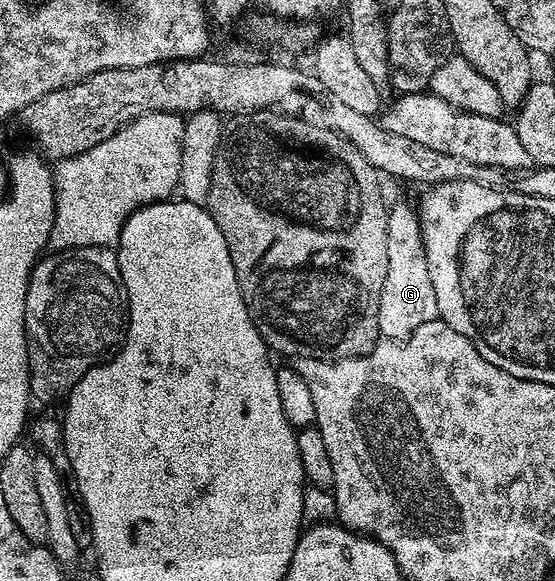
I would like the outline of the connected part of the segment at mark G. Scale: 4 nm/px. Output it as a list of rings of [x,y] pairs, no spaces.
[[[407,203],[390,204],[387,213],[387,232],[389,233],[389,269],[385,273],[385,285],[381,289],[379,302],[379,333],[384,340],[402,341],[411,336],[425,321],[439,318],[437,293],[433,293],[433,277],[429,277],[429,261],[425,257],[423,230],[419,224],[419,212]]]

